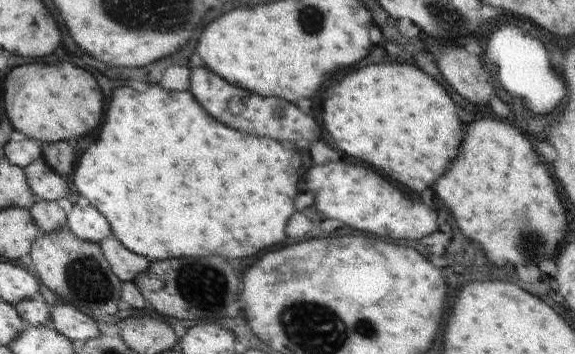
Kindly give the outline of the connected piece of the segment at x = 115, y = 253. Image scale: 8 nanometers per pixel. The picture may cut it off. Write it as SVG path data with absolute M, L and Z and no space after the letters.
M113 235L103 238L99 245L104 250L104 256L108 258L109 267L122 283L134 281L139 273L145 273L149 269L151 261L147 257L129 251Z

